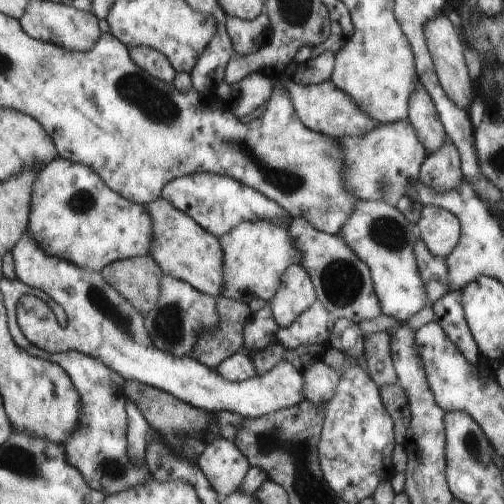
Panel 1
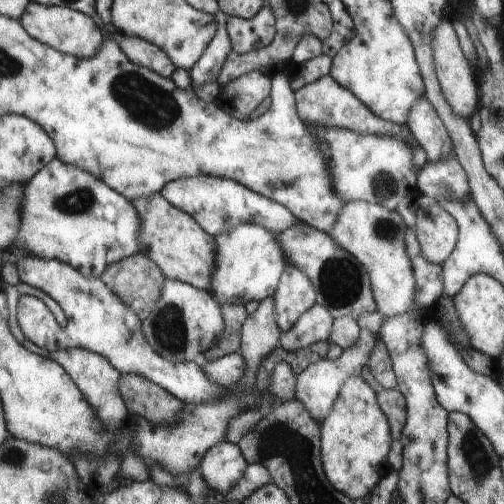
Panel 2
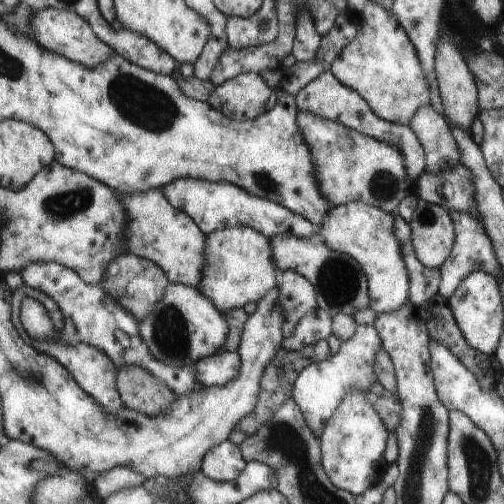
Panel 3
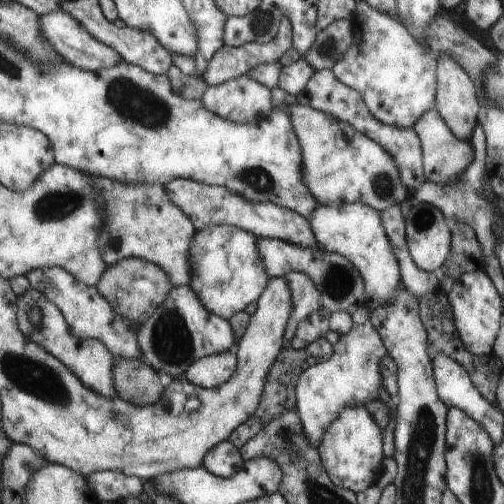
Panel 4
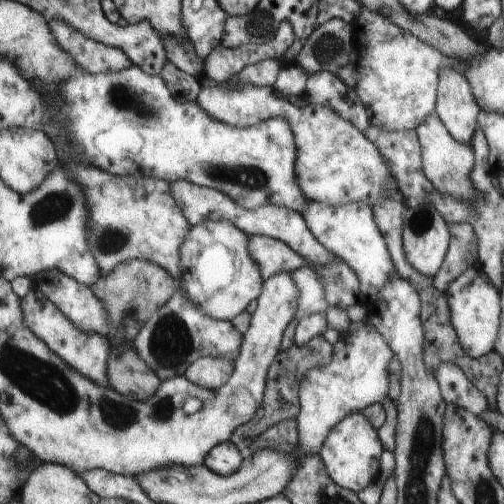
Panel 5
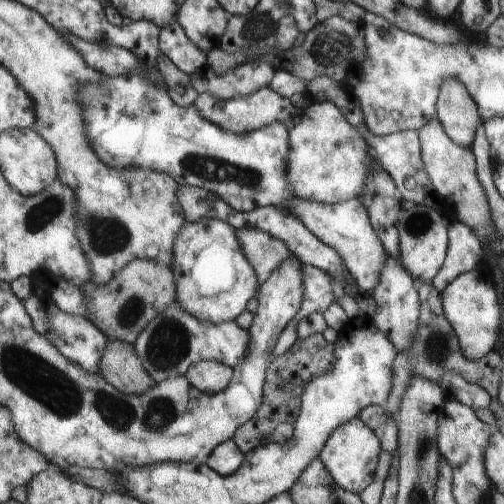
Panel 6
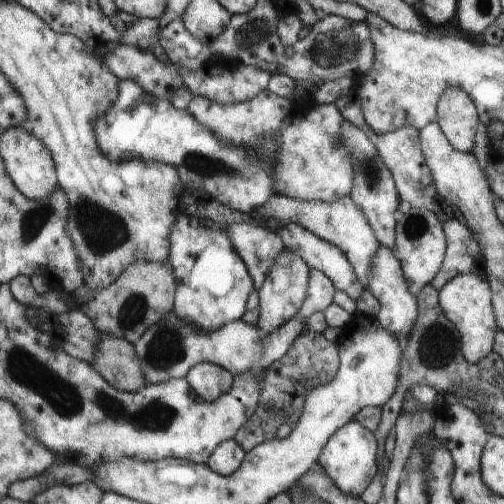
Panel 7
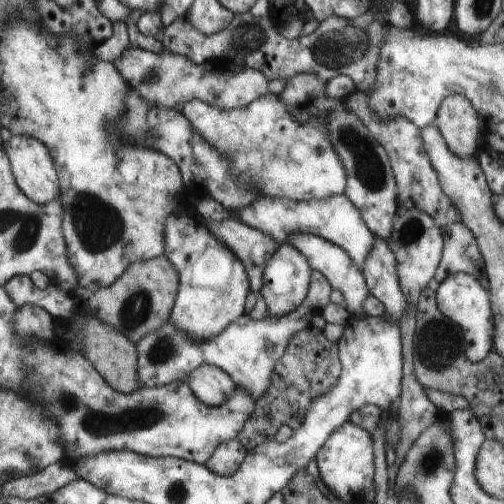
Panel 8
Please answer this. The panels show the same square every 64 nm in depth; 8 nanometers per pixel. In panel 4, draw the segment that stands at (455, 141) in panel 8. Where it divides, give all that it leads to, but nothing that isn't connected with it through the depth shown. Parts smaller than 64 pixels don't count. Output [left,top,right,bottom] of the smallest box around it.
[435,54,481,142]

